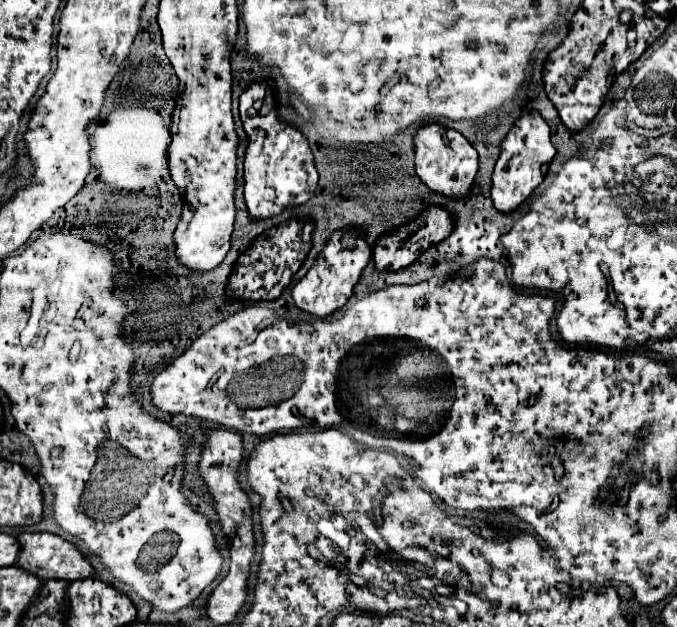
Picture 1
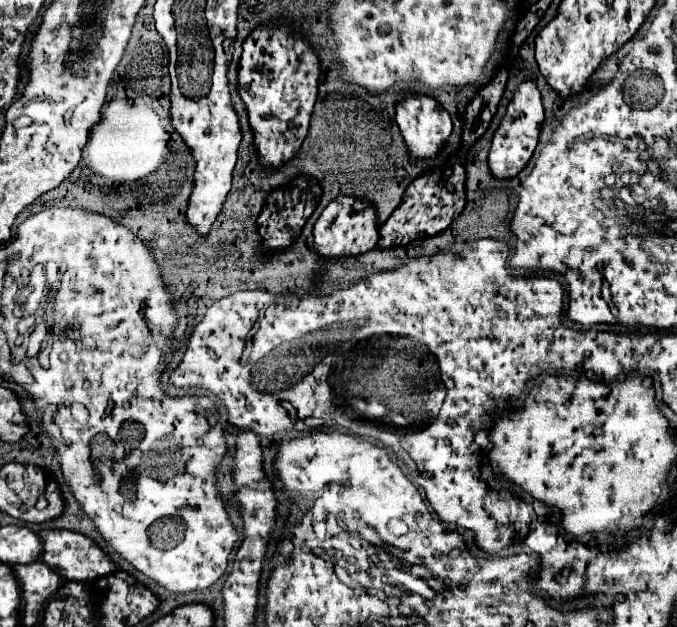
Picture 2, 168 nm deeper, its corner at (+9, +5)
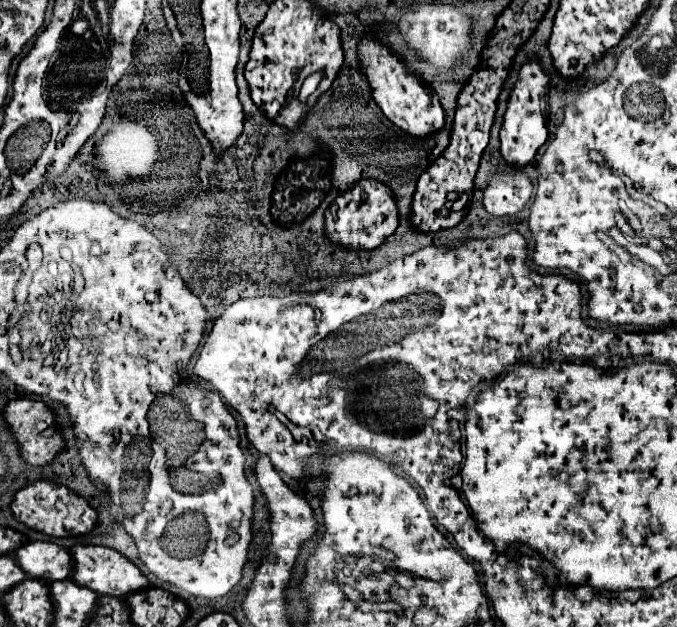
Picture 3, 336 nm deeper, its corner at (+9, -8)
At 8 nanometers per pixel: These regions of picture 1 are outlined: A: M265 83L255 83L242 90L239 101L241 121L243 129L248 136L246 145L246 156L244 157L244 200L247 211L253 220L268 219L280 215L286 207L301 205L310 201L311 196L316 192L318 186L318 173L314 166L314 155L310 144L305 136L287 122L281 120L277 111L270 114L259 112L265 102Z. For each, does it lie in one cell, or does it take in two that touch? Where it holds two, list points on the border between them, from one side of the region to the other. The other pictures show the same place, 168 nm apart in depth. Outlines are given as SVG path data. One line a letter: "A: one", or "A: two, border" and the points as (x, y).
A: one

